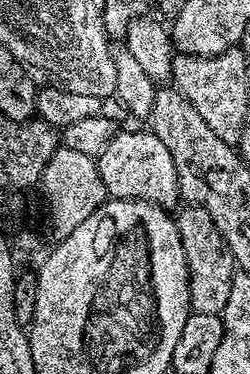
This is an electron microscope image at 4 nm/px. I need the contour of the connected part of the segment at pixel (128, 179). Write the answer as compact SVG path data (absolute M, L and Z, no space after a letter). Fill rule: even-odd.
M119 131L104 147L104 151L96 159L100 179L104 183L107 194L114 199L128 201L146 201L149 205L161 207L177 206L180 201L176 163L172 163L172 155L160 139L149 131L143 133L126 133Z

